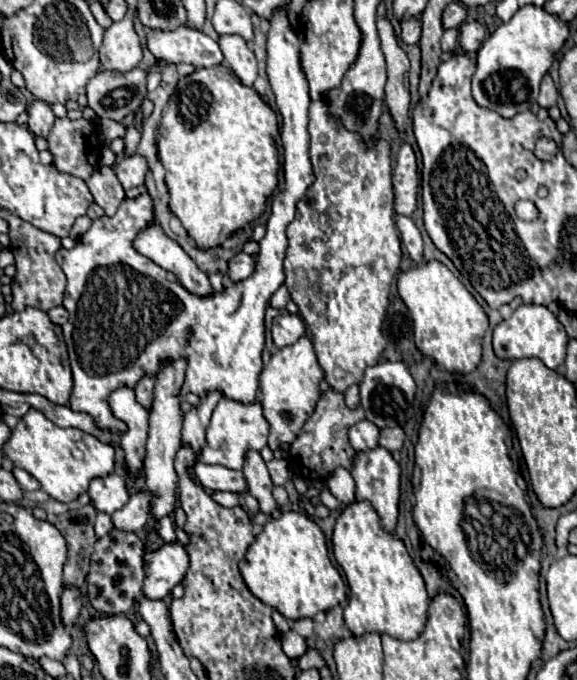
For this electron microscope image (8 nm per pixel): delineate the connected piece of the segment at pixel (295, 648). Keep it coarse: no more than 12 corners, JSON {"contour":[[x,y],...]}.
{"contour":[[290,630],[284,634],[282,648],[288,658],[300,658],[308,646],[306,640]]}

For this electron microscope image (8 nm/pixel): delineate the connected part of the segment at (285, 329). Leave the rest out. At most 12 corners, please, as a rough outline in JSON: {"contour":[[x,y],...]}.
{"contour":[[296,314],[274,318],[272,340],[278,348],[294,344],[306,334]]}

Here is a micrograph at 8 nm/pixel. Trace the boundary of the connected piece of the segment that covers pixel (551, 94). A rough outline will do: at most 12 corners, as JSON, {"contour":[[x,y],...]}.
{"contour":[[550,74],[542,78],[538,104],[542,108],[556,106],[558,90]]}

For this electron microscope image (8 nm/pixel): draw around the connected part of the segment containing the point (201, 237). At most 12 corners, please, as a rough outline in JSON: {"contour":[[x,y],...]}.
{"contour":[[228,66],[158,124],[170,210],[216,248],[278,186],[278,120]]}

